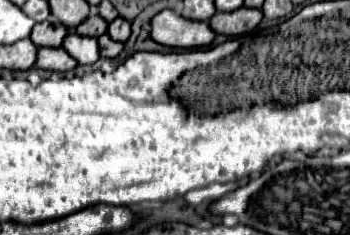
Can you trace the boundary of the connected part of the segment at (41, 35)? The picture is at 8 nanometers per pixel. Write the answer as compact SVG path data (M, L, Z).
M49 18L49 20L39 22L35 26L35 30L31 32L31 40L35 42L35 46L53 46L53 48L59 48L67 34L69 34L67 26L63 26L61 22Z

